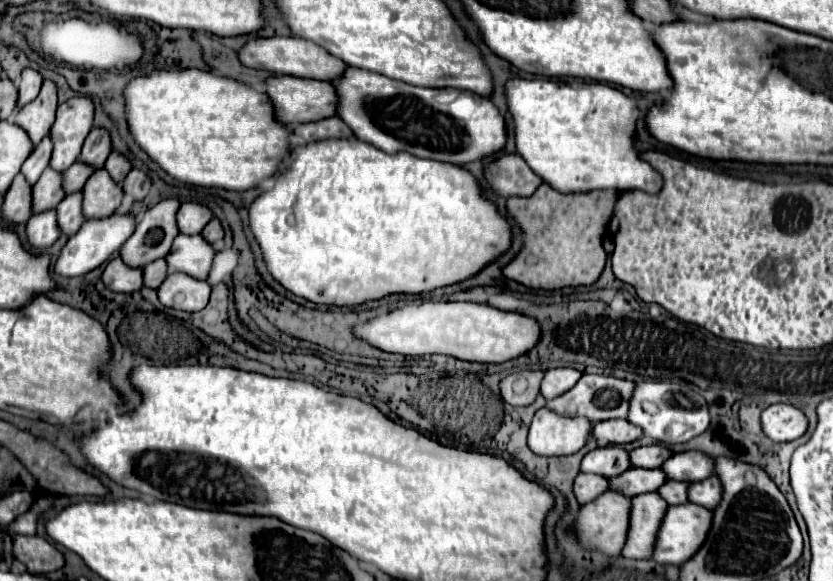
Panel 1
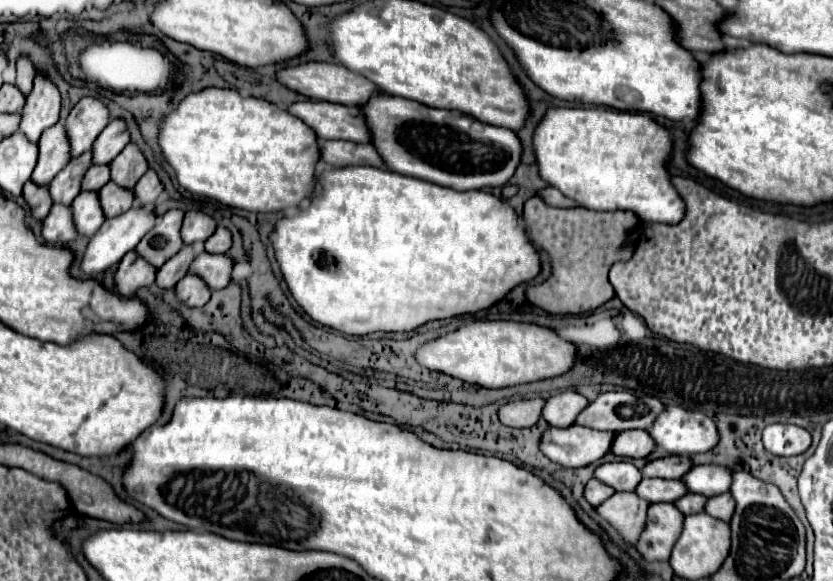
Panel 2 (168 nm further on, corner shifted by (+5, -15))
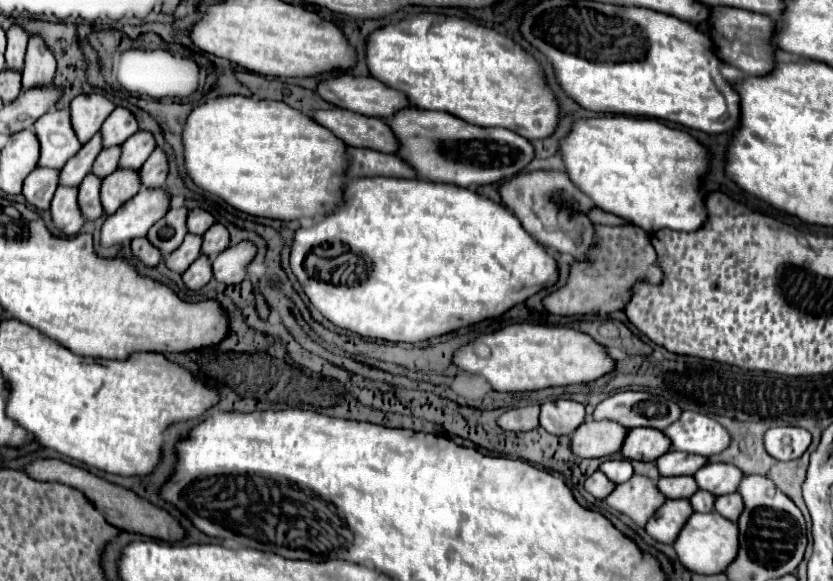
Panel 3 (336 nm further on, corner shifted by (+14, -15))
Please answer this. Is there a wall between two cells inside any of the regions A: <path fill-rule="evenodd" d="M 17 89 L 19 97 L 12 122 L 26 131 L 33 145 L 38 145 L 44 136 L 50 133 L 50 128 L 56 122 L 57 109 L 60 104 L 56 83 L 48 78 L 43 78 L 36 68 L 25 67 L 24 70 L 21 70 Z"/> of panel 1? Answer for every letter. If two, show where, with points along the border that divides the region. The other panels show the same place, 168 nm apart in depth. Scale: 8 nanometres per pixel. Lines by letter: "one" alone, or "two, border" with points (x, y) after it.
A: two, border (43, 78), (41, 87), (35, 97), (17, 108)

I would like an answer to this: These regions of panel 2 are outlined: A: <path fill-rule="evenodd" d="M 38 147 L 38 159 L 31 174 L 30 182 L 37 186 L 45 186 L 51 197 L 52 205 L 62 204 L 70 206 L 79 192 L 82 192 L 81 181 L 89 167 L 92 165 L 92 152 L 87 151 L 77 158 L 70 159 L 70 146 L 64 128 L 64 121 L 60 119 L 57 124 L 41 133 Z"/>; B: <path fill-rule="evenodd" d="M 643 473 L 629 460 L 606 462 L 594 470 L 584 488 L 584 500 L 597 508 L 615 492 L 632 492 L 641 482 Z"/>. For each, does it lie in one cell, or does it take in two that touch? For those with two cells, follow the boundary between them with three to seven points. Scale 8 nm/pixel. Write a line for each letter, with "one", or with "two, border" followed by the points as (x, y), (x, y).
A: two, border (70, 159), (57, 173), (46, 186)
B: two, border (591, 477), (607, 483), (616, 491)

